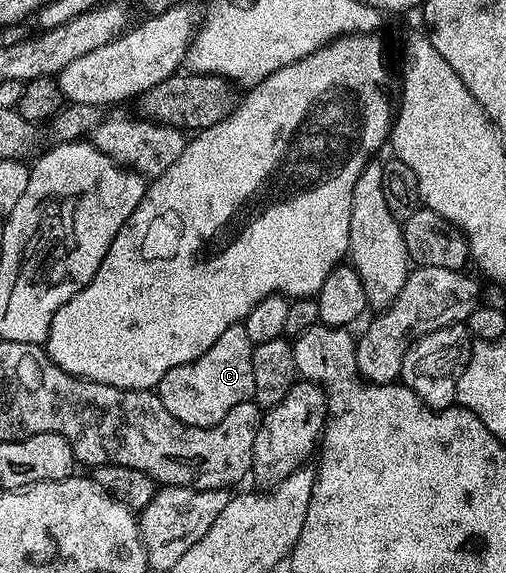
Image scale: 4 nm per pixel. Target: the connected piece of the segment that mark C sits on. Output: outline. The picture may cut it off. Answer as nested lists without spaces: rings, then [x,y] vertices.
[[[234,323],[200,357],[164,373],[164,377],[158,383],[156,394],[162,400],[164,409],[172,413],[172,417],[180,420],[185,427],[215,427],[236,405],[247,402],[253,396],[254,382],[252,381],[252,353],[255,344],[251,343],[245,326],[242,323]]]

